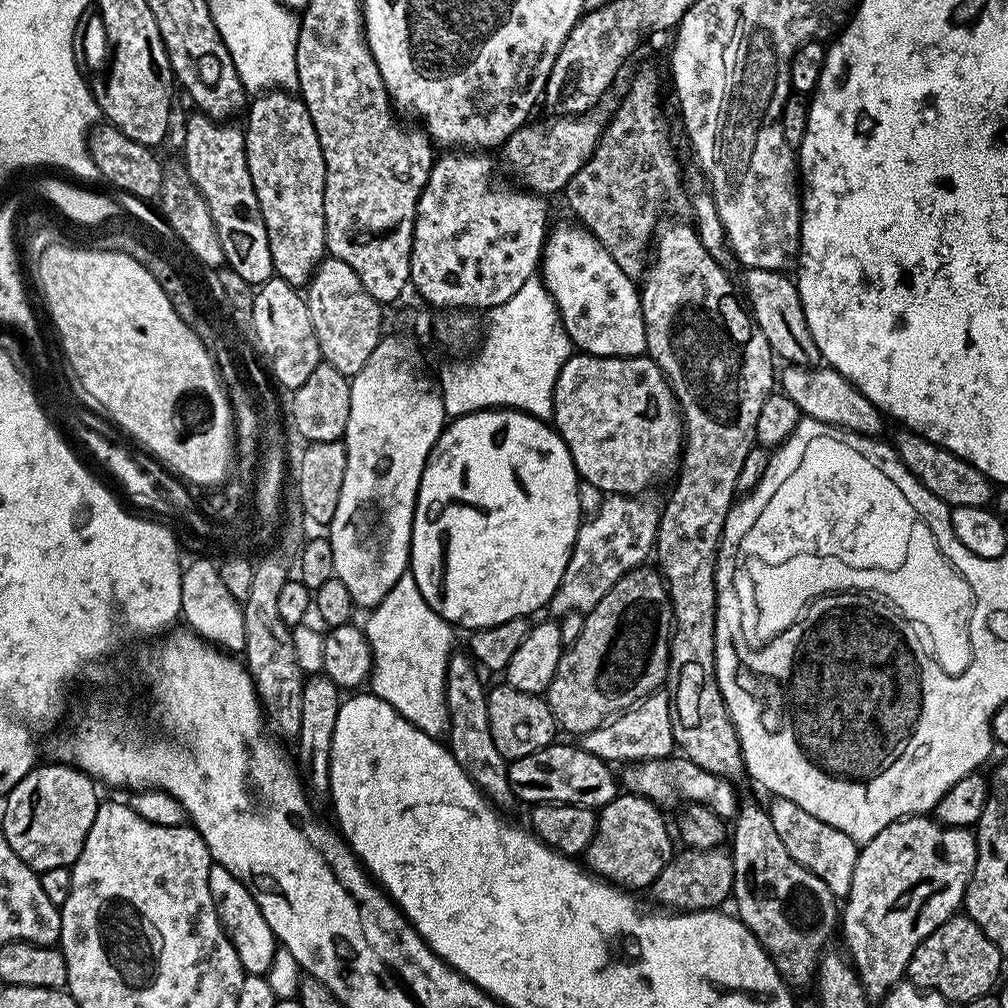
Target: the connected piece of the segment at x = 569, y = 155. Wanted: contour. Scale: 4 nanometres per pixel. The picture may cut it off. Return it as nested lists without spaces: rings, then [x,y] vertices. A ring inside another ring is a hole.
[[[611,95],[604,96],[598,104],[579,116],[561,116],[553,119],[553,124],[535,124],[529,122],[523,128],[514,130],[510,138],[502,146],[504,160],[512,167],[512,172],[521,180],[523,187],[529,192],[537,193],[545,198],[551,192],[563,193],[565,186],[582,170],[582,166],[590,158],[597,142],[610,121],[615,109],[615,99]]]

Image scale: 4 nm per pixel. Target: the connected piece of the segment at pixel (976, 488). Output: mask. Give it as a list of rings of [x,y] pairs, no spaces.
[[[905,428],[898,430],[892,438],[897,456],[906,468],[944,504],[950,508],[961,508],[962,506],[983,508],[991,503],[994,496],[991,480],[978,471],[976,467],[970,466],[964,459],[958,458],[945,448],[940,448],[924,436]]]

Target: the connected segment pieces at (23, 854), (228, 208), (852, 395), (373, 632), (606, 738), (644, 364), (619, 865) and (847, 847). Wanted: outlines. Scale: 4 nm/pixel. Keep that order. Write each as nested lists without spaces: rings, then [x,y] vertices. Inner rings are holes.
[[[37,763],[30,769],[26,778],[10,790],[4,804],[4,824],[2,831],[6,834],[6,842],[10,842],[10,850],[26,862],[38,874],[46,870],[54,870],[54,866],[63,868],[75,864],[78,854],[82,854],[82,846],[86,842],[86,834],[90,834],[90,826],[94,826],[94,814],[98,814],[102,803],[101,797],[96,797],[97,781],[88,776],[82,769],[71,763],[44,764]]]
[[[193,114],[184,128],[184,156],[182,163],[190,174],[190,182],[202,194],[206,206],[210,210],[210,218],[214,218],[214,226],[218,234],[218,242],[222,242],[224,264],[238,278],[248,284],[259,286],[273,279],[272,259],[270,258],[270,242],[266,234],[266,222],[262,218],[262,210],[258,206],[258,194],[254,194],[254,182],[250,178],[250,170],[246,162],[244,134],[232,122],[217,122],[208,116]]]
[[[787,365],[782,368],[782,376],[779,375],[782,384],[781,391],[784,391],[788,397],[798,406],[801,415],[807,419],[820,421],[826,425],[834,425],[836,428],[846,429],[848,432],[858,433],[862,436],[879,437],[884,426],[884,416],[879,408],[876,408],[868,398],[866,398],[851,382],[844,376],[838,374],[832,368],[827,366],[817,366],[815,368],[802,368],[796,365]]]
[[[411,571],[404,572],[398,582],[378,602],[378,606],[367,613],[368,621],[362,624],[364,637],[372,651],[372,674],[370,677],[371,695],[385,700],[406,722],[418,726],[426,734],[437,738],[443,737],[449,731],[449,718],[446,700],[447,664],[454,653],[452,647],[453,625],[435,612],[422,598],[422,590],[418,590],[418,582],[414,582]]]
[[[661,690],[651,692],[645,700],[641,700],[628,711],[620,713],[619,716],[611,719],[600,728],[595,728],[587,732],[582,738],[582,747],[590,754],[598,758],[615,762],[620,766],[627,765],[629,762],[639,762],[642,760],[667,760],[673,755],[674,745],[672,742],[672,701],[667,691]]]
[[[574,354],[562,366],[554,386],[552,419],[560,437],[570,450],[576,475],[586,484],[594,485],[602,494],[638,496],[663,476],[671,477],[677,471],[684,447],[684,421],[680,405],[652,357],[643,356],[590,356]]]
[[[630,791],[617,794],[605,808],[599,809],[596,833],[582,854],[588,871],[625,890],[651,889],[654,878],[662,874],[666,862],[674,855],[674,836],[669,821],[667,824],[660,812],[663,812],[661,805],[644,796]]]
[[[779,798],[771,802],[773,804],[767,805],[768,817],[770,822],[774,822],[774,830],[778,830],[778,838],[782,838],[788,853],[799,864],[806,866],[806,870],[818,874],[818,878],[822,878],[822,882],[830,886],[837,898],[847,897],[850,878],[854,878],[854,862],[858,851],[856,843],[842,834],[842,830],[834,830],[834,826],[826,826],[826,822],[814,818],[814,814],[806,814],[806,810],[802,810],[802,806],[794,802]]]

